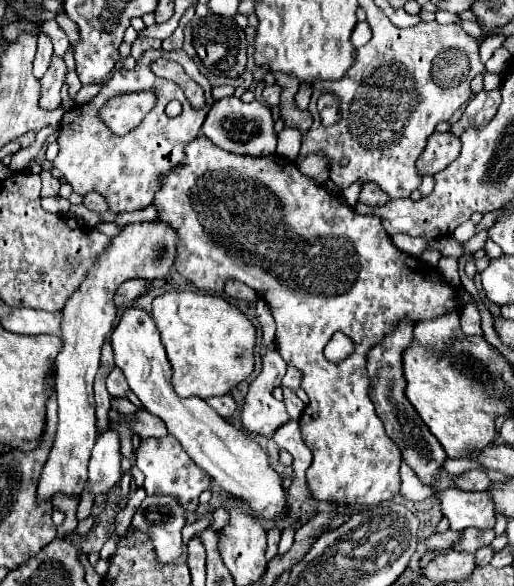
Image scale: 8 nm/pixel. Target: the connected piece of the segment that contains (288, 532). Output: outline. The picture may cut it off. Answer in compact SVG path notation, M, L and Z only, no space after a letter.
M287 527L283 533L281 533L281 541L279 541L279 551L277 551L277 557L283 553L287 553L289 549L291 549L291 545L293 545L293 535L295 535L295 531L293 531L293 527Z

